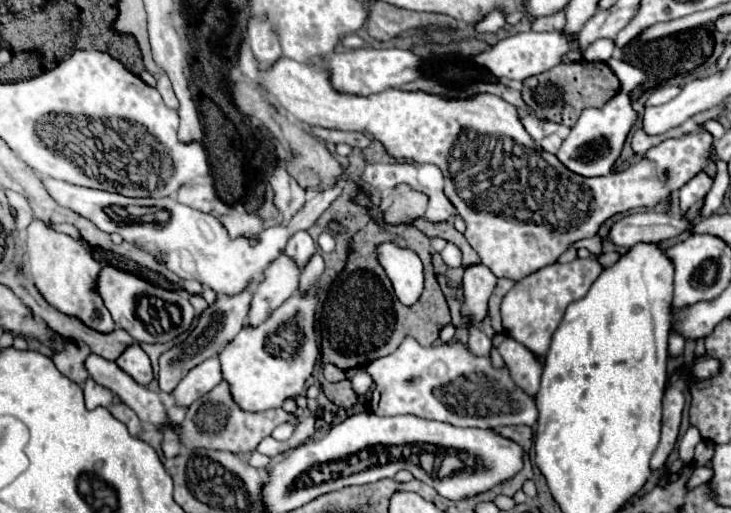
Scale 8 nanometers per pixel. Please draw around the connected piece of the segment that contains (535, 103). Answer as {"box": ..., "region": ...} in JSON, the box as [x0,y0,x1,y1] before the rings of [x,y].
{"box":[523,61,619,127],"region":[[[577,61],[569,65],[559,63],[541,75],[529,77],[523,83],[523,99],[529,105],[529,109],[543,119],[551,119],[567,127],[575,125],[583,109],[605,105],[611,97],[617,95],[617,91],[619,91],[619,79],[607,67],[607,63],[589,63],[589,61]]]}

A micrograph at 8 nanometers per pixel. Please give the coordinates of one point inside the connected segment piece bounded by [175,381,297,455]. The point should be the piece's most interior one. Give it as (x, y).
(214, 422)

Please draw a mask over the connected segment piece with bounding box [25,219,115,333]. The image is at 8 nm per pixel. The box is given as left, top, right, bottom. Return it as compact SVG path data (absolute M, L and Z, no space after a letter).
M35 219L27 227L27 275L33 279L37 291L43 299L63 315L79 319L89 329L99 333L111 333L115 323L111 313L103 305L103 299L97 291L97 277L101 273L101 265L91 257L91 251L83 241L77 241L69 235L51 231L47 223Z

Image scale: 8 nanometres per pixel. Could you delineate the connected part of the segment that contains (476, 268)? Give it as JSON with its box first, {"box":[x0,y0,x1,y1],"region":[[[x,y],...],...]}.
{"box":[461,265,497,329],"region":[[[473,265],[465,269],[463,275],[463,303],[461,303],[461,315],[467,317],[465,329],[469,329],[473,323],[481,323],[487,315],[487,301],[495,289],[497,277],[483,265]]]}

